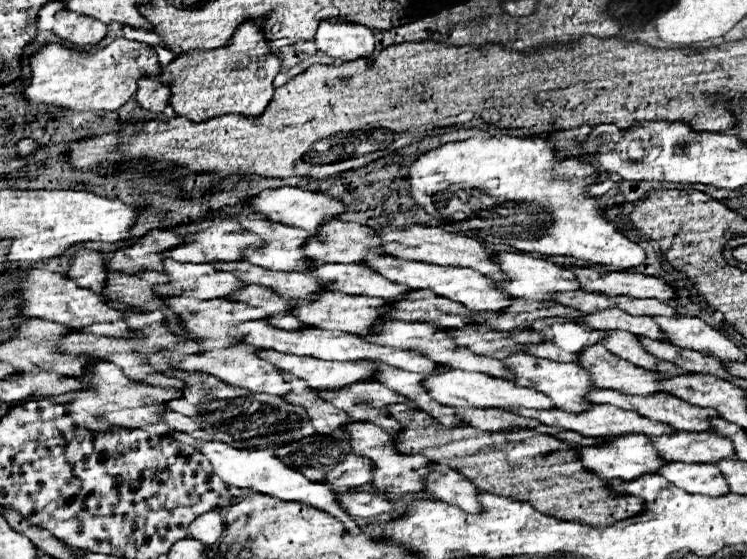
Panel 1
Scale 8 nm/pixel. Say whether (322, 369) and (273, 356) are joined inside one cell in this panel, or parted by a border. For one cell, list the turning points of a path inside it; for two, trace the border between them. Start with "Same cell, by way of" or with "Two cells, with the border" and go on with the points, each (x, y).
Same cell, by way of (316, 374), (301, 370)

